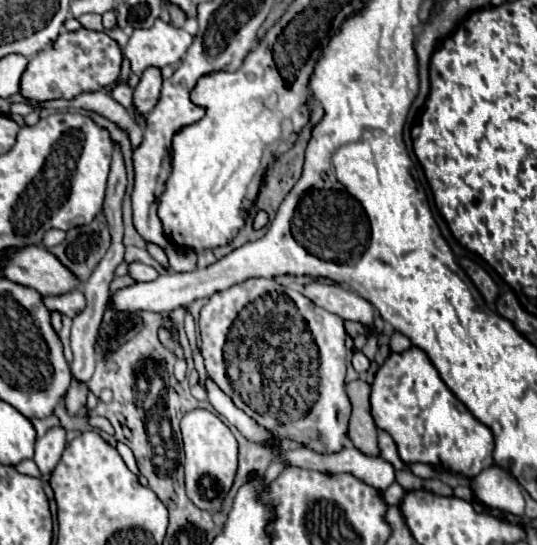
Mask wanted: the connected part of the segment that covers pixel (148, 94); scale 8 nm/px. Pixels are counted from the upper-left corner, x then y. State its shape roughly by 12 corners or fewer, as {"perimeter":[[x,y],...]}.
{"perimeter":[[148,67],[134,89],[138,113],[148,115],[162,91],[162,71]]}

